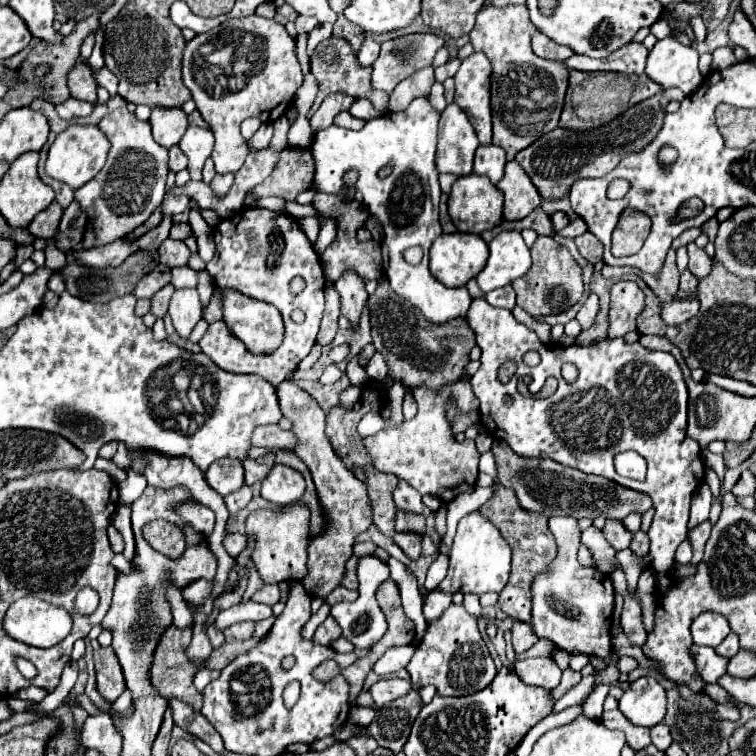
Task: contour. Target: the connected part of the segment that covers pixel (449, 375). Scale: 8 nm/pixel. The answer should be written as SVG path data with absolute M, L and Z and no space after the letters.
M386 278L380 280L366 306L370 310L372 344L384 356L388 364L388 378L392 382L400 382L404 388L422 386L428 390L440 390L442 386L458 380L468 380L464 368L470 362L470 350L476 342L470 344L470 326L464 318L454 318L438 326L426 322L426 318L412 304L406 304L406 300L394 296Z

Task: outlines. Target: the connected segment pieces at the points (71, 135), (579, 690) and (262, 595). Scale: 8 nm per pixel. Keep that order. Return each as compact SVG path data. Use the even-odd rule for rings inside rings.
M72 124L64 132L56 136L48 150L48 160L46 160L46 174L54 180L60 180L68 184L70 188L80 188L88 180L92 180L104 166L106 154L108 154L110 142L108 138L98 130L98 126L92 124Z
M588 676L588 678L582 678L582 682L580 684L576 684L574 688L570 688L556 704L560 704L562 706L562 710L564 708L568 708L568 706L574 706L574 704L580 704L592 690L594 690L594 684L596 684L596 676Z
M266 584L266 586L258 588L258 592L252 596L252 600L254 600L254 602L268 604L268 606L274 606L274 604L280 600L280 590L278 590L278 586Z

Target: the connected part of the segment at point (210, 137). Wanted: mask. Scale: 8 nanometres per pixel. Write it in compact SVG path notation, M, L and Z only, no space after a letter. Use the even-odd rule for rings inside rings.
M188 126L180 140L182 152L188 156L188 172L192 180L202 180L202 166L214 146L214 132L210 128Z

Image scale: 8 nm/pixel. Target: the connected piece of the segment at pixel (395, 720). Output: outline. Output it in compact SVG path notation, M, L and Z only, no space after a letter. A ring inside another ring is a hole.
M410 690L408 694L376 710L376 718L368 724L368 734L374 736L380 746L390 748L394 754L398 754L410 736L410 728L420 708L420 694L416 690Z

